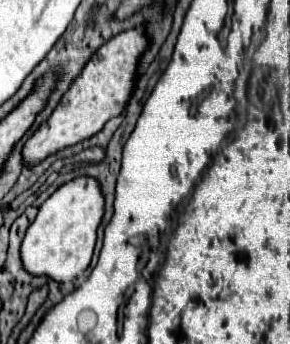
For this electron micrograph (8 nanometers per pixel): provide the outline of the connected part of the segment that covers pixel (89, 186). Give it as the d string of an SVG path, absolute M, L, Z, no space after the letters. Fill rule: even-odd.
M79 177L59 187L41 207L21 243L21 263L29 275L49 277L57 283L77 279L91 263L97 227L103 217L103 195L91 177Z

